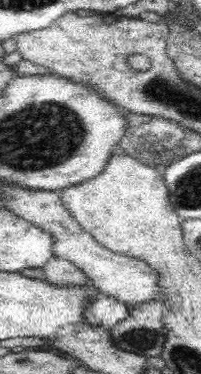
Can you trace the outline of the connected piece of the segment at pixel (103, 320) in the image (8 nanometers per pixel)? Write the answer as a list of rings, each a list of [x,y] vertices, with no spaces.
[[[98,295],[97,301],[91,306],[93,309],[87,312],[87,317],[93,324],[113,328],[130,316],[130,305],[113,296]]]

